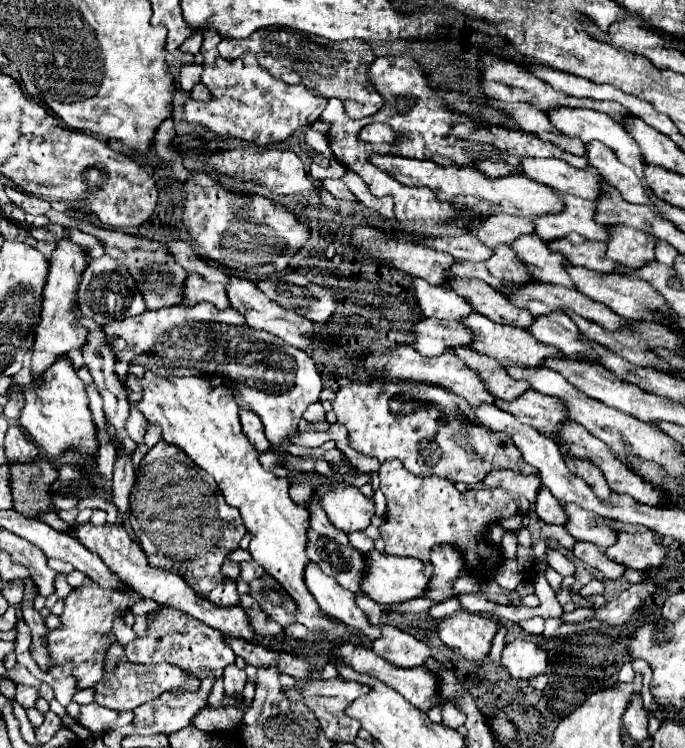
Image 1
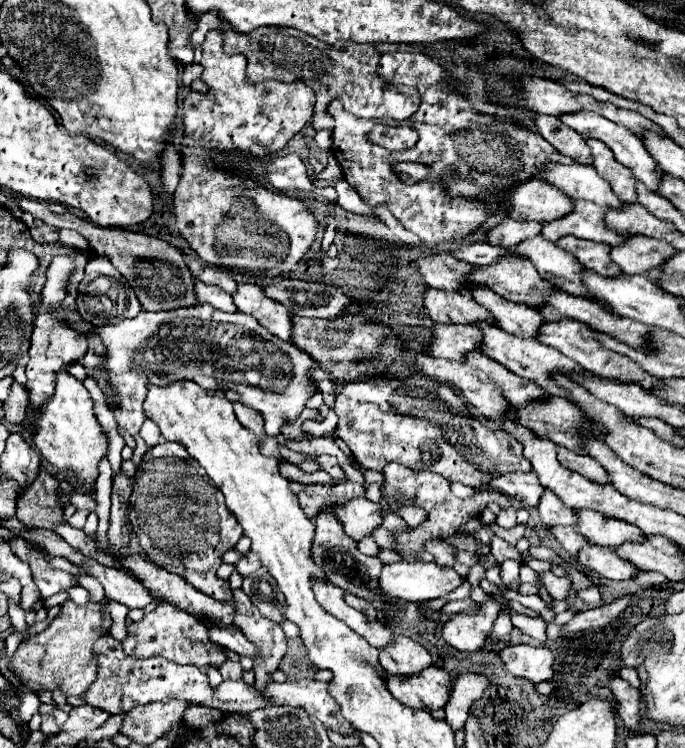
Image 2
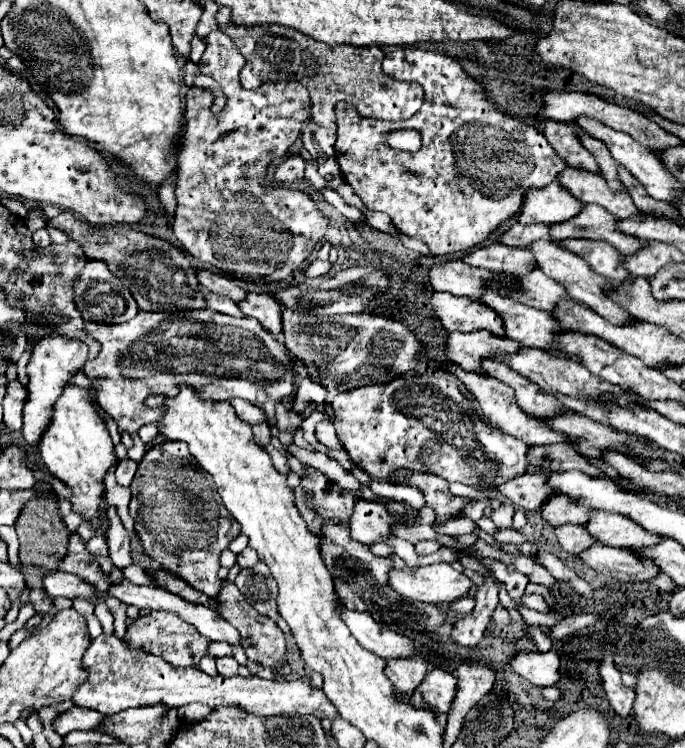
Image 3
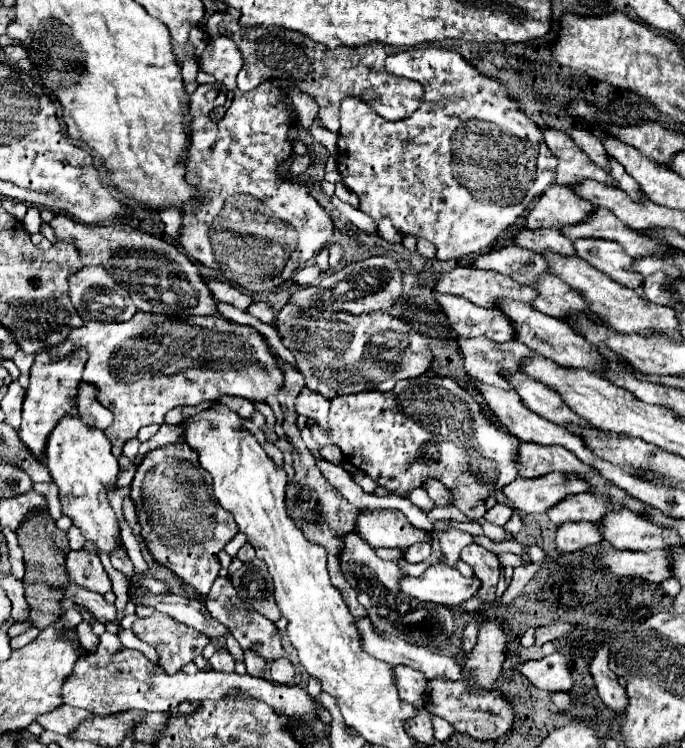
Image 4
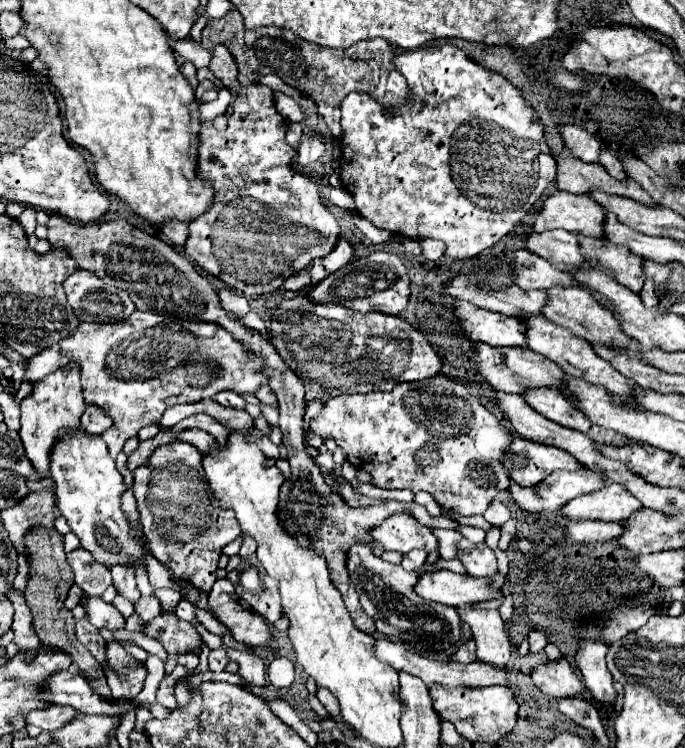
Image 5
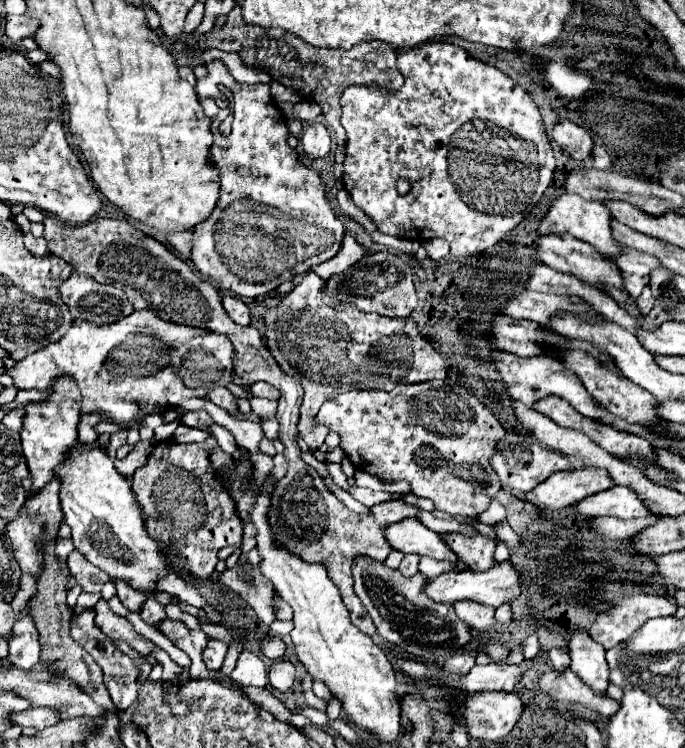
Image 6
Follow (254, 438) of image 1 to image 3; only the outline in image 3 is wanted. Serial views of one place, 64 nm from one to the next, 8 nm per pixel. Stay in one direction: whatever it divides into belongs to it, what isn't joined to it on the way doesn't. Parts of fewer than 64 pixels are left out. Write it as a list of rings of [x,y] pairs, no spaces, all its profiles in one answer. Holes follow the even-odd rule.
[[[232,400],[230,404],[232,404],[236,414],[240,416],[240,420],[244,420],[246,424],[256,426],[256,424],[260,424],[266,420],[266,416],[264,416],[264,412],[260,408],[256,408],[256,406],[248,404],[244,400]]]

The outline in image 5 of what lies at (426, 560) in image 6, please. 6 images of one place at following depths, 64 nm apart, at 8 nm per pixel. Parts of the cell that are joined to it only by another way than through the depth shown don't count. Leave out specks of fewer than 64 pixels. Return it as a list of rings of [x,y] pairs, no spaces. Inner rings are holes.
[[[456,557],[452,560],[444,560],[440,558],[435,564],[425,562],[427,572],[435,572],[436,570],[447,569],[454,573],[466,574],[466,570],[460,560]]]

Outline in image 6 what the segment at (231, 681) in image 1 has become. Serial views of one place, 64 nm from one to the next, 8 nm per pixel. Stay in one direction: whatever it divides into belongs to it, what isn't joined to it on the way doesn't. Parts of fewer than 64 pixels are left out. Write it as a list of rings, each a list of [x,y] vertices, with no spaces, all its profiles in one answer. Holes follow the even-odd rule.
[[[210,640],[208,642],[208,646],[204,650],[204,664],[208,666],[208,670],[218,672],[222,668],[226,650],[228,650],[228,646],[224,642],[218,642],[218,640]]]

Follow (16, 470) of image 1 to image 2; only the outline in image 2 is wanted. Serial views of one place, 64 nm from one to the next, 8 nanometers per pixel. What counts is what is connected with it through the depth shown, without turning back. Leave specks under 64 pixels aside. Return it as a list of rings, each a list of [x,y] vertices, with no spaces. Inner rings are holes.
[[[40,468],[36,480],[20,492],[20,500],[16,502],[16,518],[28,528],[54,530],[54,524],[64,520],[56,488],[58,480]]]

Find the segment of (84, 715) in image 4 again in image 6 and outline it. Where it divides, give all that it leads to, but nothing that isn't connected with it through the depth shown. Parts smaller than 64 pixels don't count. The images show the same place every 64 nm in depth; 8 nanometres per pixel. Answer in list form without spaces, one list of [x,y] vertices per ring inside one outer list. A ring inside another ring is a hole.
[[[30,708],[24,712],[12,714],[10,718],[18,726],[34,726],[36,730],[44,730],[62,720],[60,710],[54,710],[54,708]]]

